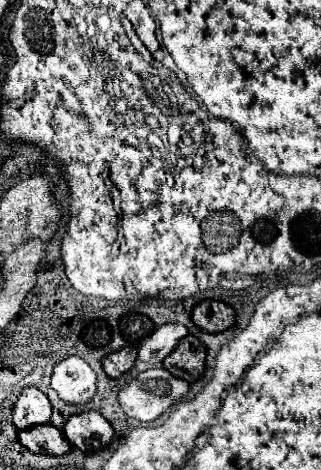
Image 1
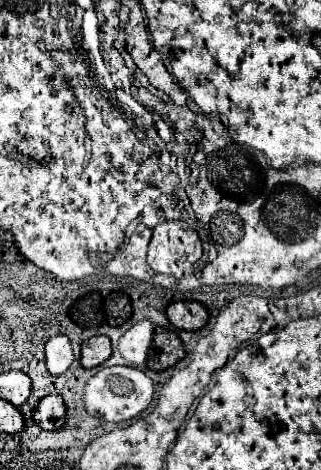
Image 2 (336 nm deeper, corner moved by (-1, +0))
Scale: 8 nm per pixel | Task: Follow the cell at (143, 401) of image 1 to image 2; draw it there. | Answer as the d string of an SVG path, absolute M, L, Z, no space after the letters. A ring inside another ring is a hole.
M107 366L89 378L83 392L83 406L89 416L107 422L125 422L141 414L153 400L153 382L139 368Z

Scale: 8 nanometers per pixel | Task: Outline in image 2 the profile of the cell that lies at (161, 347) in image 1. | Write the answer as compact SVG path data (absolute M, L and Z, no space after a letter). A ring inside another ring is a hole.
M141 320L119 338L119 352L131 366L145 364L149 342L153 340L153 324Z

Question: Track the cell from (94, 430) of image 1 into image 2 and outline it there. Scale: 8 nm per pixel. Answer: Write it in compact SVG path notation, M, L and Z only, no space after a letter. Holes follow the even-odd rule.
M49 394L39 400L33 410L33 422L43 430L57 430L65 422L65 406L59 394Z

